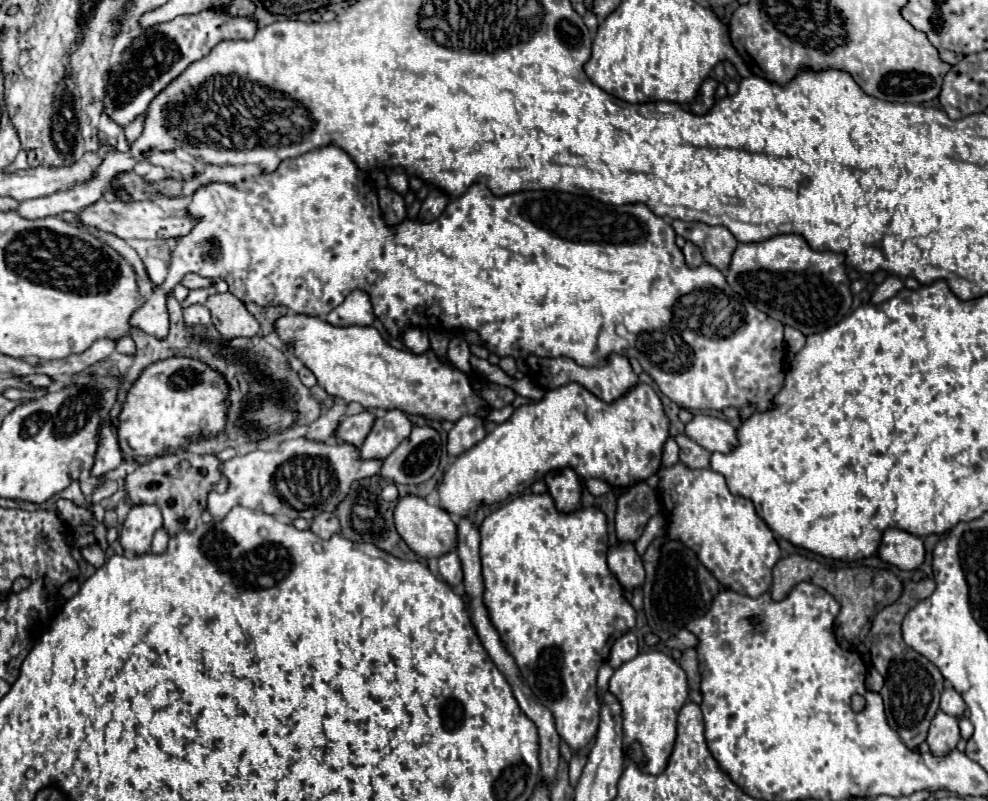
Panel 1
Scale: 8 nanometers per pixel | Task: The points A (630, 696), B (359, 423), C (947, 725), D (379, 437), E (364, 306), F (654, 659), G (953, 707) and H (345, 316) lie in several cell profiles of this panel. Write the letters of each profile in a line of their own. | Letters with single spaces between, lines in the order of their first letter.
A F
B
C
D
E H
G

